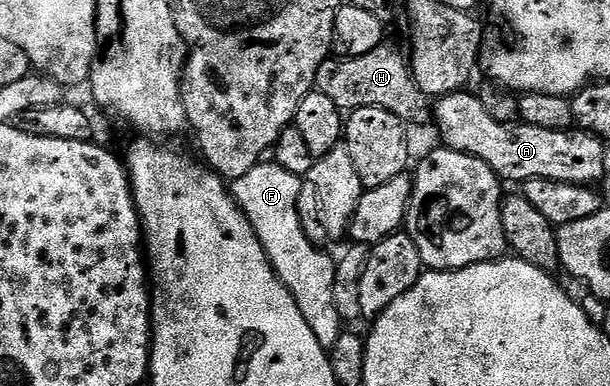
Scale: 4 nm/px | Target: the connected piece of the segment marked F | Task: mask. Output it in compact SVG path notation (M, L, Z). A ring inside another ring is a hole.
M254 165L241 179L237 179L230 186L229 192L239 205L239 210L247 216L247 221L253 227L257 239L261 239L261 247L273 267L273 271L289 287L297 307L301 307L301 315L305 315L305 323L313 327L313 335L317 335L317 343L321 347L331 350L333 343L345 332L342 319L337 315L337 307L333 303L333 283L335 282L336 258L330 257L330 252L324 251L320 246L315 245L305 235L303 224L299 218L299 196L303 182L300 177L285 171L280 165Z

